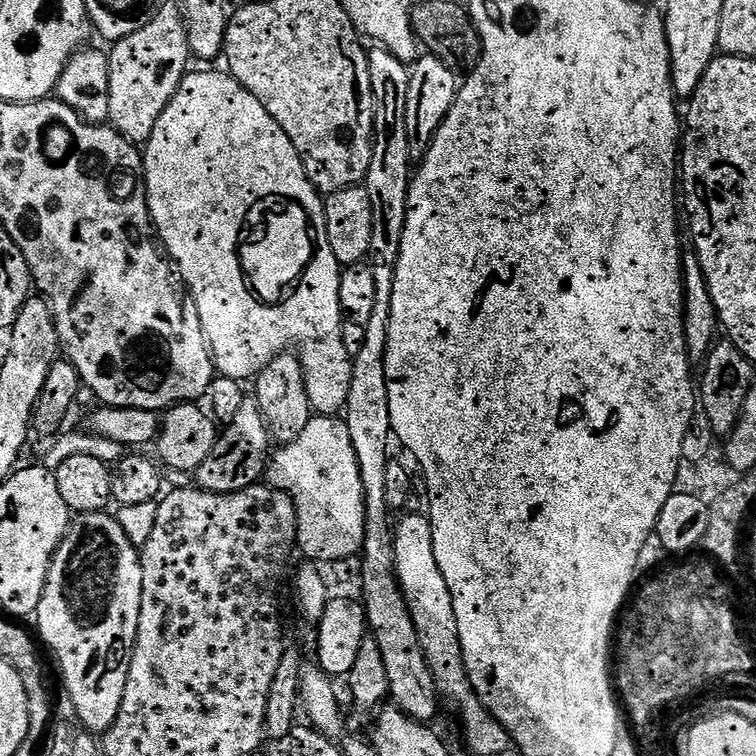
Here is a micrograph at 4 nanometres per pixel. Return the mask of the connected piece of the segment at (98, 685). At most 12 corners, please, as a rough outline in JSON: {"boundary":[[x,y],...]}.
{"boundary":[[119,519],[69,527],[35,631],[77,721],[118,718],[144,589]]}

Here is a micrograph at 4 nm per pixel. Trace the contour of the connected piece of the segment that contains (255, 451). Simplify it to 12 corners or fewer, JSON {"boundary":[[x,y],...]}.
{"boundary":[[244,407],[194,473],[205,492],[257,487],[270,467],[268,425]]}

